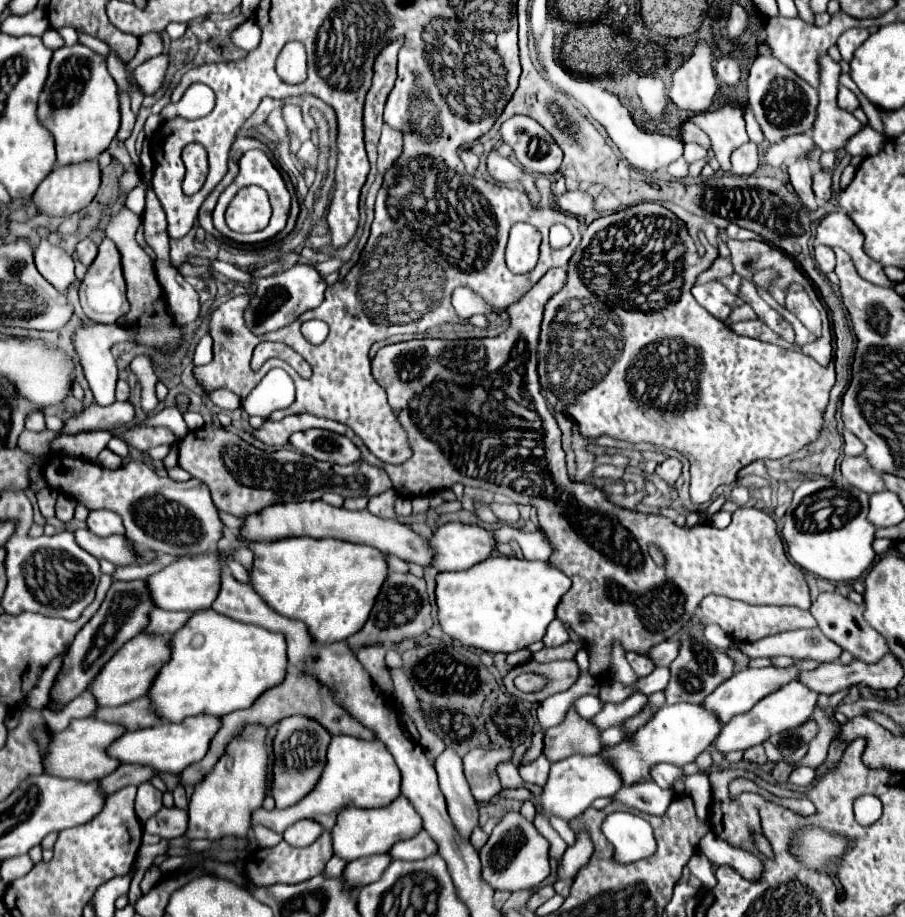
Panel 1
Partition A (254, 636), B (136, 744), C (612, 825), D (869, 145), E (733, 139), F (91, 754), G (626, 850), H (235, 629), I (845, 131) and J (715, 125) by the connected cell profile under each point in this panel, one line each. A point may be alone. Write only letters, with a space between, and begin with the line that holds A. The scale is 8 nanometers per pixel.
A H
B
C G
D
E J
F
I

